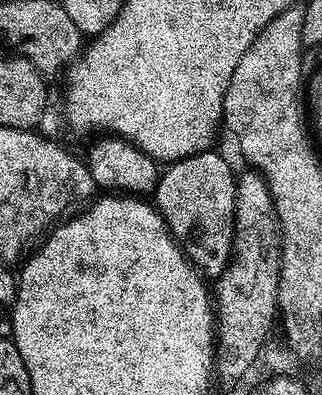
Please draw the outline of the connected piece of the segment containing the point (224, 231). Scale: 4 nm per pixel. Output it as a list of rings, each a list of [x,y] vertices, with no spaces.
[[[209,150],[171,161],[161,171],[160,181],[156,183],[156,211],[164,219],[173,237],[200,236],[192,245],[187,245],[186,256],[208,278],[221,276],[224,267],[232,259],[237,179],[237,173],[232,173],[231,166],[216,150]]]

